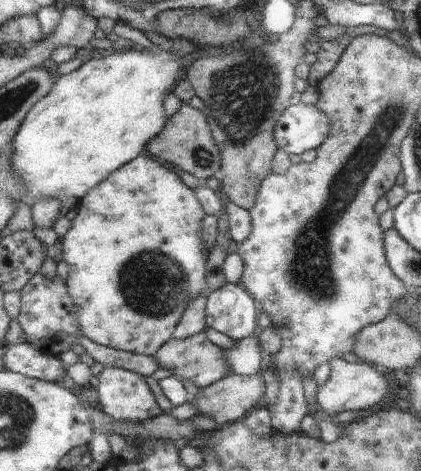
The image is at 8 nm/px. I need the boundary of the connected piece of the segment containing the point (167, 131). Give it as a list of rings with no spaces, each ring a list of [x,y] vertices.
[[[183,103],[178,113],[170,116],[165,127],[148,143],[148,151],[158,161],[170,164],[172,168],[182,169],[194,177],[209,179],[222,167],[221,151],[209,127],[208,118],[198,108]]]

